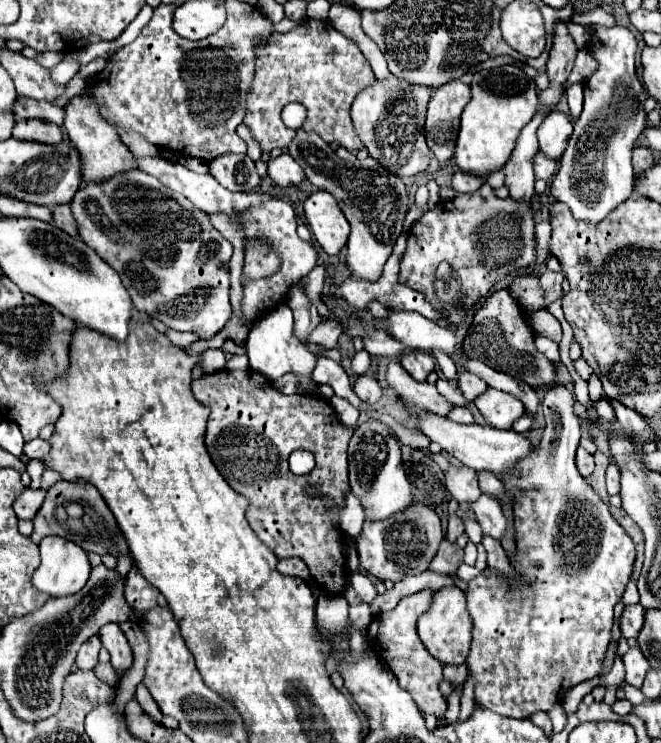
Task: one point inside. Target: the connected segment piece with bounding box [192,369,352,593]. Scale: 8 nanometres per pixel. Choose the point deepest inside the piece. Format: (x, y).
(252, 429)

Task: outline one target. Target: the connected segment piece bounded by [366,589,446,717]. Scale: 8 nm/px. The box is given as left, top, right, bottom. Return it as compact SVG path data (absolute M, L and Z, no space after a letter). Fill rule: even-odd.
M428 589L404 597L392 611L372 617L372 623L366 631L366 639L368 639L370 649L396 675L398 685L412 695L412 699L416 701L416 707L426 715L440 717L446 713L446 701L438 689L438 685L442 681L442 663L436 661L426 651L426 647L418 641L418 633L416 633L416 621L430 607L430 603L432 603L432 591L428 591Z

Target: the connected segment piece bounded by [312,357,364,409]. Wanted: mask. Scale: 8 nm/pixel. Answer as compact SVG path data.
M320 357L312 375L314 375L314 381L316 381L316 383L320 383L320 385L326 383L326 385L330 385L336 395L348 399L356 409L362 409L362 407L364 407L364 403L358 401L356 393L354 393L352 387L348 385L348 373L344 371L344 367L342 367L340 363L336 363L336 361L328 359L328 357Z

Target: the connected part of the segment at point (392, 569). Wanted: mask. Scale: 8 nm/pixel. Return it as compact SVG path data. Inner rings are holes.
M414 501L408 509L404 509L404 513L394 513L394 517L386 517L384 521L368 521L366 519L364 527L362 527L362 533L354 539L354 543L356 543L356 549L358 549L360 565L370 575L374 575L382 581L390 579L392 583L396 583L406 575L420 575L420 573L428 571L428 565L434 559L442 539L444 539L444 535L442 535L442 527L440 527L440 519L438 519L436 511L422 505L420 501Z

